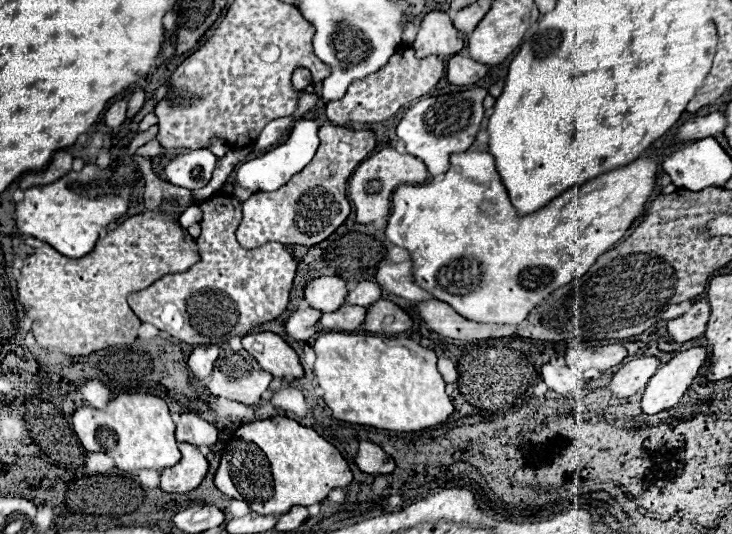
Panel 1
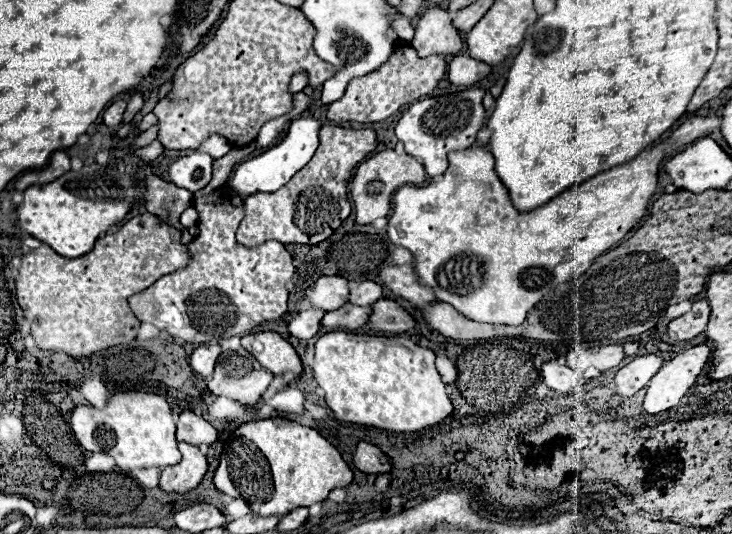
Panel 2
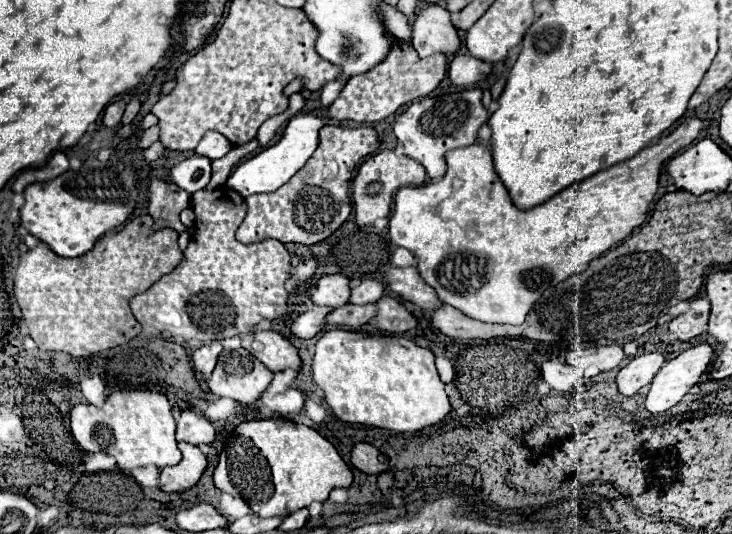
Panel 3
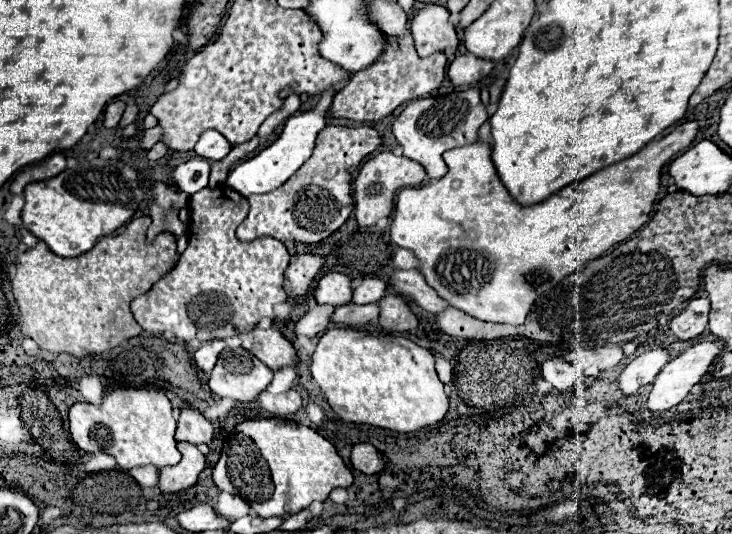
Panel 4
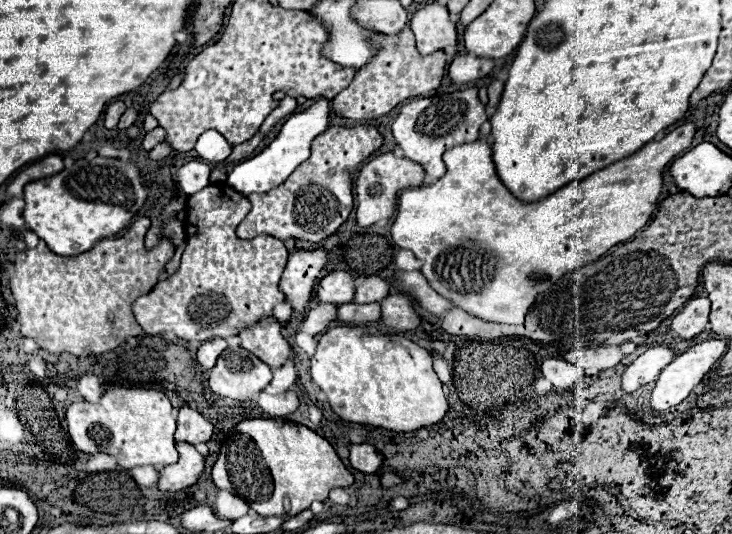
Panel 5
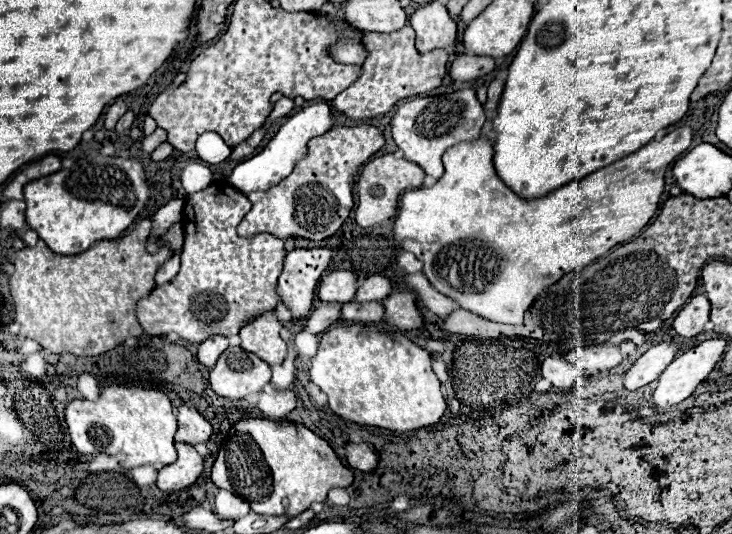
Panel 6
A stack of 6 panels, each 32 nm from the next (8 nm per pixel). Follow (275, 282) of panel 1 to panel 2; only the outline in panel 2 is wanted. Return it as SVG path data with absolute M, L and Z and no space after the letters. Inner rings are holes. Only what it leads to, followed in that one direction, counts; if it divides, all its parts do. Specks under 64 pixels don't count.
M218 188L208 196L194 196L194 206L200 212L200 234L190 244L194 262L184 270L162 276L144 292L132 294L128 304L136 318L188 344L208 344L244 336L258 326L258 322L280 318L286 312L288 282L296 272L284 244L270 240L262 246L246 248L236 242L234 230L244 218L244 202L234 190ZM210 290L224 294L198 294Z

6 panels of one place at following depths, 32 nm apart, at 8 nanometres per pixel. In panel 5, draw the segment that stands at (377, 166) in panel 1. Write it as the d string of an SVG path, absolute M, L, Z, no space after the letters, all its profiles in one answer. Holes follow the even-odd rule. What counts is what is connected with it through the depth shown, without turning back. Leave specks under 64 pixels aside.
M392 152L388 154L380 154L374 160L370 160L368 164L362 166L356 182L354 182L354 190L356 190L356 220L360 226L372 226L378 220L386 220L394 214L396 210L396 196L406 190L406 188L416 188L420 186L424 180L424 168L408 158L398 158Z

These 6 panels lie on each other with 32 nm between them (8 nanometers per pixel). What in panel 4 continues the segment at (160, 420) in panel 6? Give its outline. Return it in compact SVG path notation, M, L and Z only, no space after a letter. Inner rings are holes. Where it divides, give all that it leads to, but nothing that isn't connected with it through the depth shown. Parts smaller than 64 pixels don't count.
M114 390L104 396L102 406L74 404L68 412L70 434L76 446L84 452L106 452L116 458L118 466L132 470L138 466L174 466L180 462L176 450L174 430L176 420L172 418L172 406L166 394L154 390ZM86 416L86 418L84 418ZM122 430L122 432L120 432Z

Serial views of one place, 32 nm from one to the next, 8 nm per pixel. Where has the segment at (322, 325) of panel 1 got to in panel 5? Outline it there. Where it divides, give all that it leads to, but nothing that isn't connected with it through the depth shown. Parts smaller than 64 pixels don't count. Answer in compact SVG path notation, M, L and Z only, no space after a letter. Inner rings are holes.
M372 302L372 304L342 304L336 312L336 320L338 322L346 322L346 324L362 324L362 322L370 322L370 320L378 320L380 318L380 304Z

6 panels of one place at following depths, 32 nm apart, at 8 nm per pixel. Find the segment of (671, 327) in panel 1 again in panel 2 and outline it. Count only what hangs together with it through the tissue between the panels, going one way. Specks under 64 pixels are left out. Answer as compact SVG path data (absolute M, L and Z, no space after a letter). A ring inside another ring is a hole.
M698 300L692 304L692 310L686 312L680 318L674 318L668 324L668 334L676 340L676 342L686 342L696 338L698 334L706 332L706 324L708 324L708 316L710 316L710 304L706 300Z

